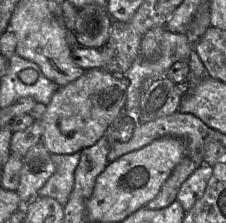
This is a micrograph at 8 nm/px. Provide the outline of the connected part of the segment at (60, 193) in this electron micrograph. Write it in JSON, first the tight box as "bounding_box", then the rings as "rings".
{"bounding_box":[38,153,80,206],"rings":[[[80,153],[51,154],[55,172],[38,191],[40,197],[51,197],[65,206],[74,186],[74,173],[80,160]]]}

